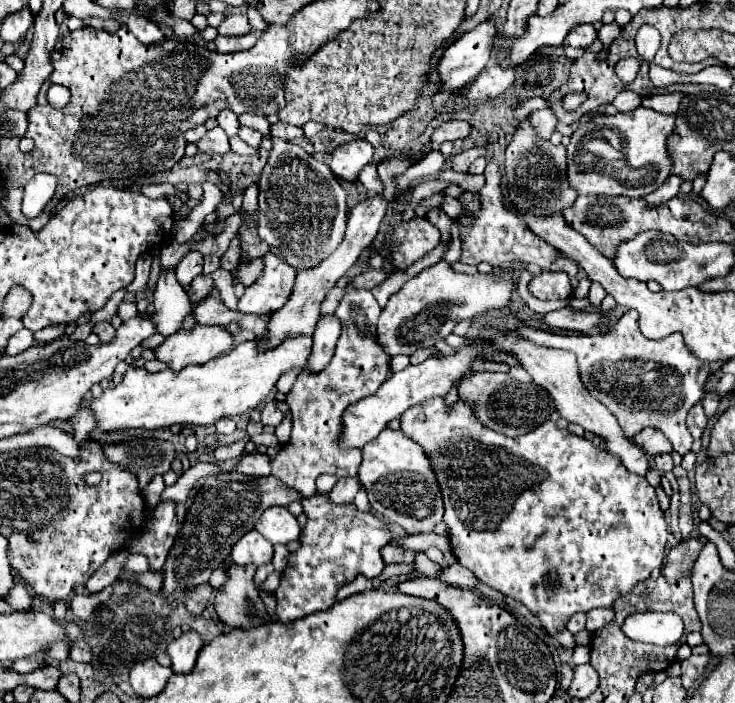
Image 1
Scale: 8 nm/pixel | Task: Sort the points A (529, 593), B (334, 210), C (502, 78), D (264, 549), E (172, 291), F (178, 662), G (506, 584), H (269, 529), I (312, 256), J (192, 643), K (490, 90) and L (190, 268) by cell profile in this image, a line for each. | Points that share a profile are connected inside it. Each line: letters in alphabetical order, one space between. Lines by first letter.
A G
B I
C K
D
E
F J
H
L

